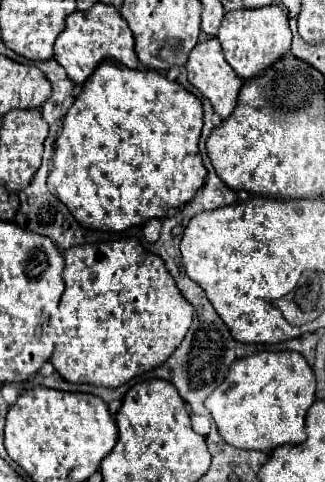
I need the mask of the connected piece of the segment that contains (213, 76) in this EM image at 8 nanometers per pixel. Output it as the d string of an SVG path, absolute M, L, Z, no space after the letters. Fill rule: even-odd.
M206 39L206 41L198 43L186 61L186 71L188 71L188 81L212 103L214 113L220 119L228 119L236 107L236 99L238 99L238 93L240 93L240 87L244 81L226 63L218 39Z

